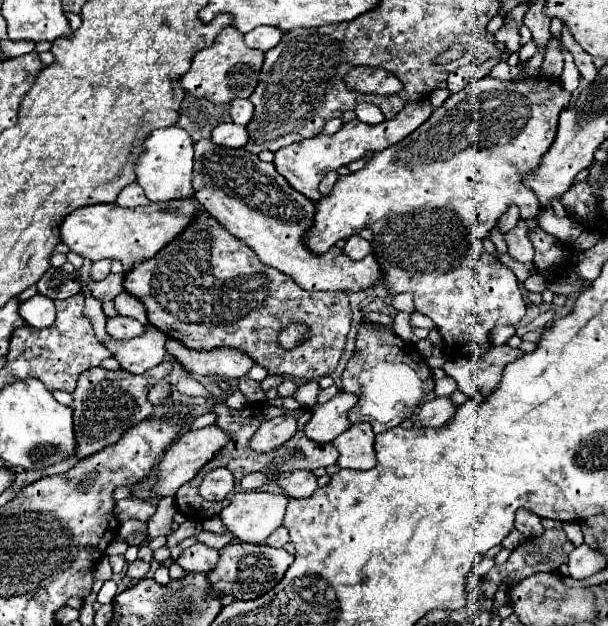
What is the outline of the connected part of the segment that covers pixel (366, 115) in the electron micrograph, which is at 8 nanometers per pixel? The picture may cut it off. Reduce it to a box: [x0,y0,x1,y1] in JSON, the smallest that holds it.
[356,103,384,125]

